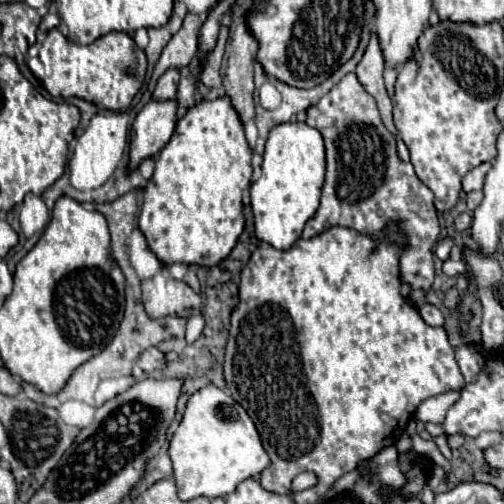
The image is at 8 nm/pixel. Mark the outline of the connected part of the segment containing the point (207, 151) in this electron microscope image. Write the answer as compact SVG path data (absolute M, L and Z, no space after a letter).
M228 96L218 100L204 100L192 106L176 124L170 142L156 158L154 176L144 188L144 204L138 226L148 240L150 250L162 264L198 264L216 266L234 248L244 230L242 192L250 186L252 178L252 148L244 136L244 124L234 110Z

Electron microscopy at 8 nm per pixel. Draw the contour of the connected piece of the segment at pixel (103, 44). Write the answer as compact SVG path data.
M50 30L40 46L31 45L27 65L54 98L80 98L106 110L122 112L130 106L146 76L146 54L126 32L110 32L88 46L72 44L60 30Z

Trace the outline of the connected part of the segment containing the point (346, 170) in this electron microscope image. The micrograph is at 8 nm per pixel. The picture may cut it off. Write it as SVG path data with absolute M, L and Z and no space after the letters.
M356 74L344 76L324 98L320 98L318 104L308 108L310 120L306 120L312 128L316 128L326 146L326 182L322 188L322 200L316 214L308 220L304 226L302 238L312 238L314 234L320 234L326 228L332 226L346 226L354 228L360 234L366 236L382 236L384 226L390 220L402 222L402 232L408 238L408 248L404 250L400 258L402 268L402 280L408 282L414 292L410 294L410 300L420 306L424 304L426 292L430 290L434 282L434 262L432 262L432 248L440 236L440 222L434 208L434 194L428 186L424 186L418 176L412 170L410 162L402 162L396 150L396 138L392 132L388 132L380 120L380 112L376 106L376 100L362 88L362 84L356 80Z

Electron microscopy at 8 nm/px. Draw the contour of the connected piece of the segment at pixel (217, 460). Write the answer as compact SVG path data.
M214 384L196 390L188 398L182 422L170 440L170 458L180 500L228 496L242 480L258 476L270 464L248 412Z

